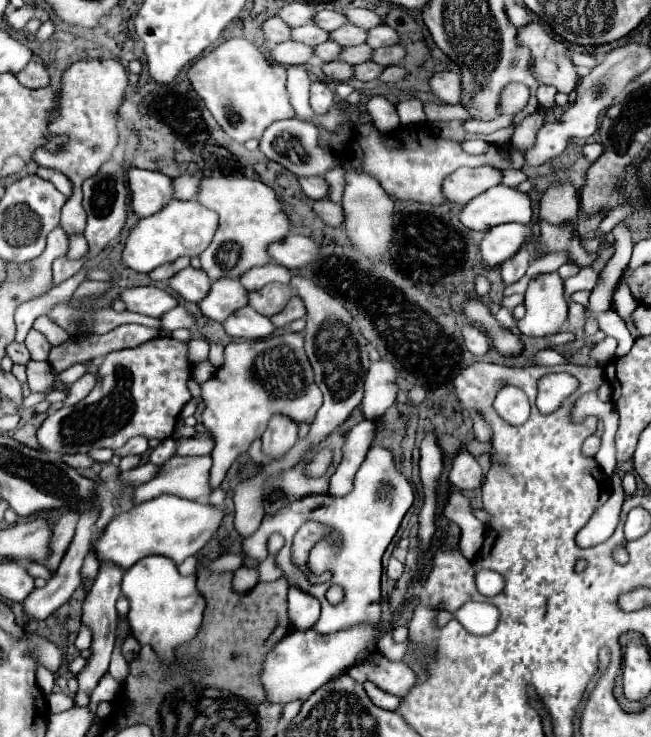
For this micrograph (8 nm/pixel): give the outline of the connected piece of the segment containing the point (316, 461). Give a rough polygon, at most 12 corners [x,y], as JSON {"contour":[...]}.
{"contour":[[330,448],[318,454],[304,466],[306,476],[320,478],[332,464]]}

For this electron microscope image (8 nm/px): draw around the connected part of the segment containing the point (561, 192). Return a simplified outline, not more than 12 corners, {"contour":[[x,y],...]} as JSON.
{"contour":[[554,184],[540,204],[540,222],[572,226],[578,198],[570,184]]}

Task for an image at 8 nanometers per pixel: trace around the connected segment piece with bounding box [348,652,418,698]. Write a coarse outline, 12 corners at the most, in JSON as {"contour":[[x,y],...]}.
{"contour":[[380,652],[348,668],[360,684],[406,696],[418,680],[406,662]]}

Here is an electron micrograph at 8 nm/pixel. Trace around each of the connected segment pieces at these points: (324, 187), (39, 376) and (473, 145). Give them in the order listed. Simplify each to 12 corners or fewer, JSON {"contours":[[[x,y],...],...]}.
{"contours":[[[300,176],[298,184],[312,200],[328,192],[322,176]],[[50,362],[28,364],[32,392],[52,392],[66,388],[58,382],[58,372]],[[481,139],[465,141],[461,147],[470,154],[484,154],[488,144]]]}

